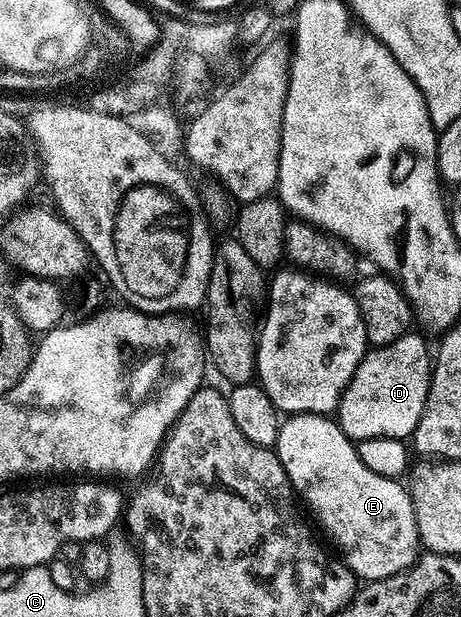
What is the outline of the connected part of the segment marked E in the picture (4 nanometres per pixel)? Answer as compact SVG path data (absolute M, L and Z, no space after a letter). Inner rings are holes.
M323 414L285 417L274 449L293 491L304 497L321 528L340 549L343 565L357 579L377 582L416 561L420 537L411 509L406 508L405 483L370 472L358 456L356 442L344 434L339 422Z

